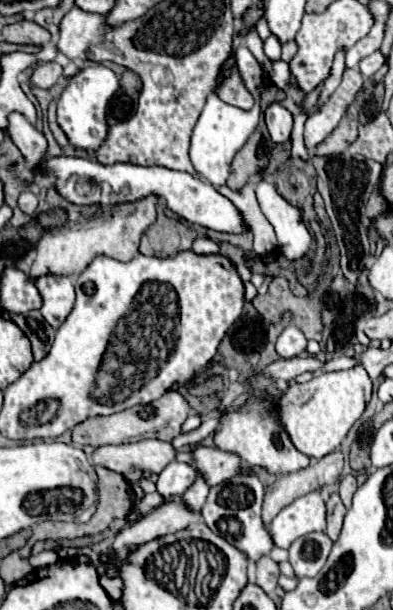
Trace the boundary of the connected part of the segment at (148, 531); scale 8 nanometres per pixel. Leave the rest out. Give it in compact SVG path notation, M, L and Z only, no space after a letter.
M181 499L161 503L149 515L139 517L137 521L129 523L127 527L123 527L117 533L115 543L113 543L117 563L121 563L127 557L127 553L133 551L135 547L139 547L151 539L157 539L161 535L177 533L177 531L189 527L191 523L197 523L199 519L201 519L201 513L187 509L187 505L183 505Z

